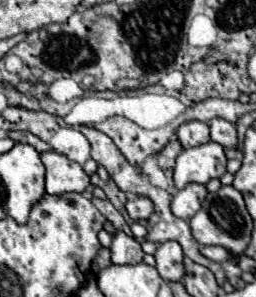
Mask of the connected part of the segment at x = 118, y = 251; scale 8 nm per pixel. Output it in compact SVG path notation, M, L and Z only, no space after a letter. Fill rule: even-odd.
M123 231L115 233L111 243L111 253L113 253L111 261L115 265L135 265L135 263L141 263L145 255L141 245L131 235L125 235Z

